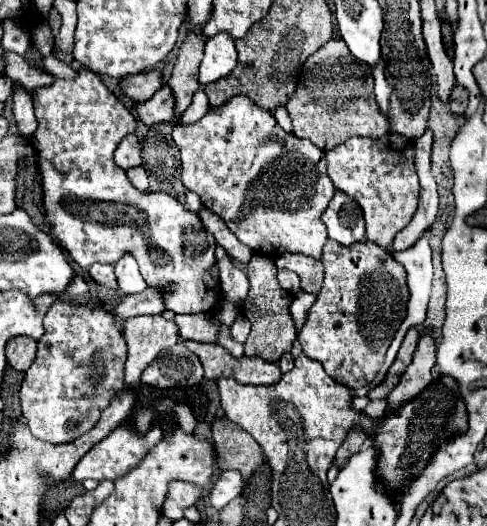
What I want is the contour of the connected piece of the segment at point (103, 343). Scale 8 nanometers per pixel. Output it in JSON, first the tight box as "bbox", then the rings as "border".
{"bbox":[20,301,126,443],"border":[[[56,301],[48,309],[44,317],[44,329],[46,333],[38,341],[36,359],[26,371],[20,387],[22,415],[36,439],[48,443],[70,443],[92,429],[114,395],[124,389],[126,341],[122,337],[122,331],[116,327],[116,319],[110,311],[102,307],[86,309],[86,305],[70,305],[62,301]]]}

